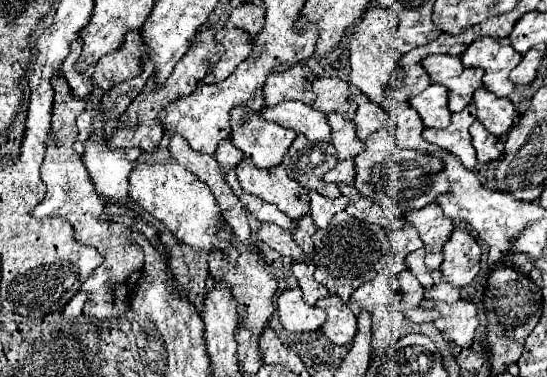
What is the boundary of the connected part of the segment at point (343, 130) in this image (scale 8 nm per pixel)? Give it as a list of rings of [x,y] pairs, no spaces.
[[[332,113],[328,115],[328,123],[332,127],[332,145],[336,147],[336,157],[342,159],[352,159],[358,153],[364,151],[364,143],[356,139],[356,125],[354,121],[348,121],[346,117]]]

